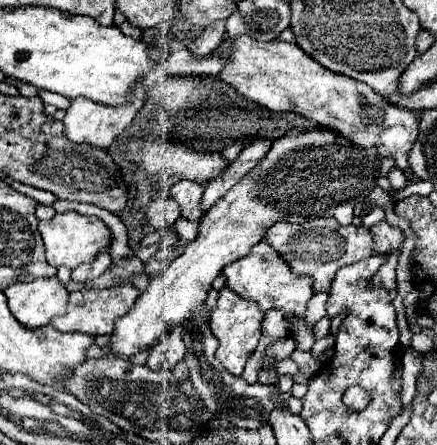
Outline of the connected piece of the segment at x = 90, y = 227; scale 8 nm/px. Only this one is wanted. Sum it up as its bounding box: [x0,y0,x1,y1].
[39,211,111,269]

